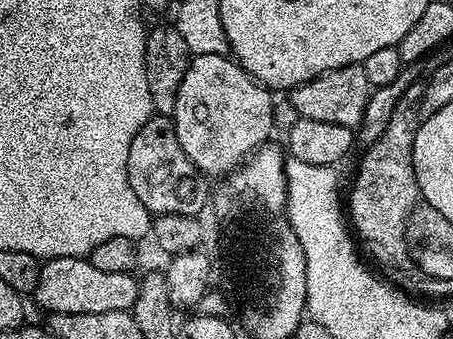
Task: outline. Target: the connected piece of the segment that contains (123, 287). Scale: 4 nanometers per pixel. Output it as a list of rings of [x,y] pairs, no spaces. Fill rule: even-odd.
[[[85,257],[80,258],[52,258],[42,262],[40,284],[36,284],[32,298],[38,301],[38,306],[46,310],[47,315],[52,314],[83,314],[84,312],[120,312],[132,311],[134,301],[138,295],[139,279],[133,273],[100,272]]]

